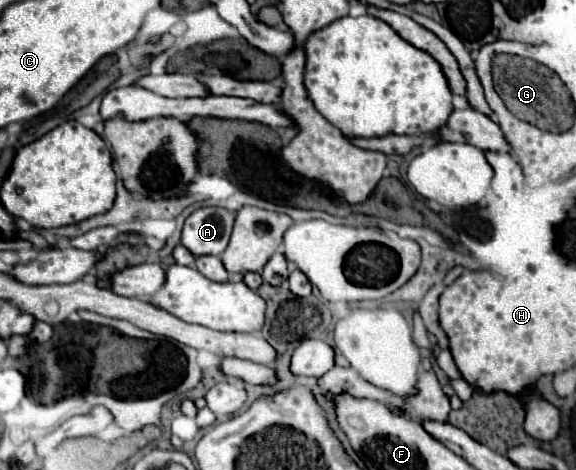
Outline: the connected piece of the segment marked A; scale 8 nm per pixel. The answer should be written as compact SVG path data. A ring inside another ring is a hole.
M221 207L193 211L183 227L181 243L195 255L221 255L229 243L233 215Z

